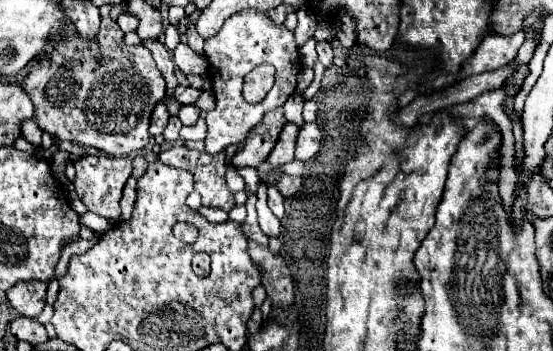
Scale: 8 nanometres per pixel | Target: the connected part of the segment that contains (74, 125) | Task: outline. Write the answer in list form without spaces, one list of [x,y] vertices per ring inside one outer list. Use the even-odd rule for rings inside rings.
[[[103,16],[99,34],[93,40],[67,32],[53,42],[53,54],[43,58],[23,80],[23,88],[35,106],[35,122],[43,130],[61,140],[99,148],[111,156],[129,156],[147,146],[151,112],[165,98],[165,84],[151,52],[145,46],[127,46],[124,35],[115,20]]]

